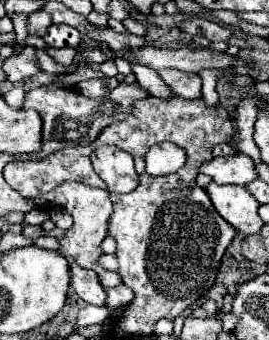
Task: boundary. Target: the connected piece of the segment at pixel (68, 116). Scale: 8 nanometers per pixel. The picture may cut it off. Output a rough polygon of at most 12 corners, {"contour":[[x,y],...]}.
{"contour":[[121,82],[95,100],[41,86],[23,108],[43,118],[43,150],[91,144],[149,94]]}

